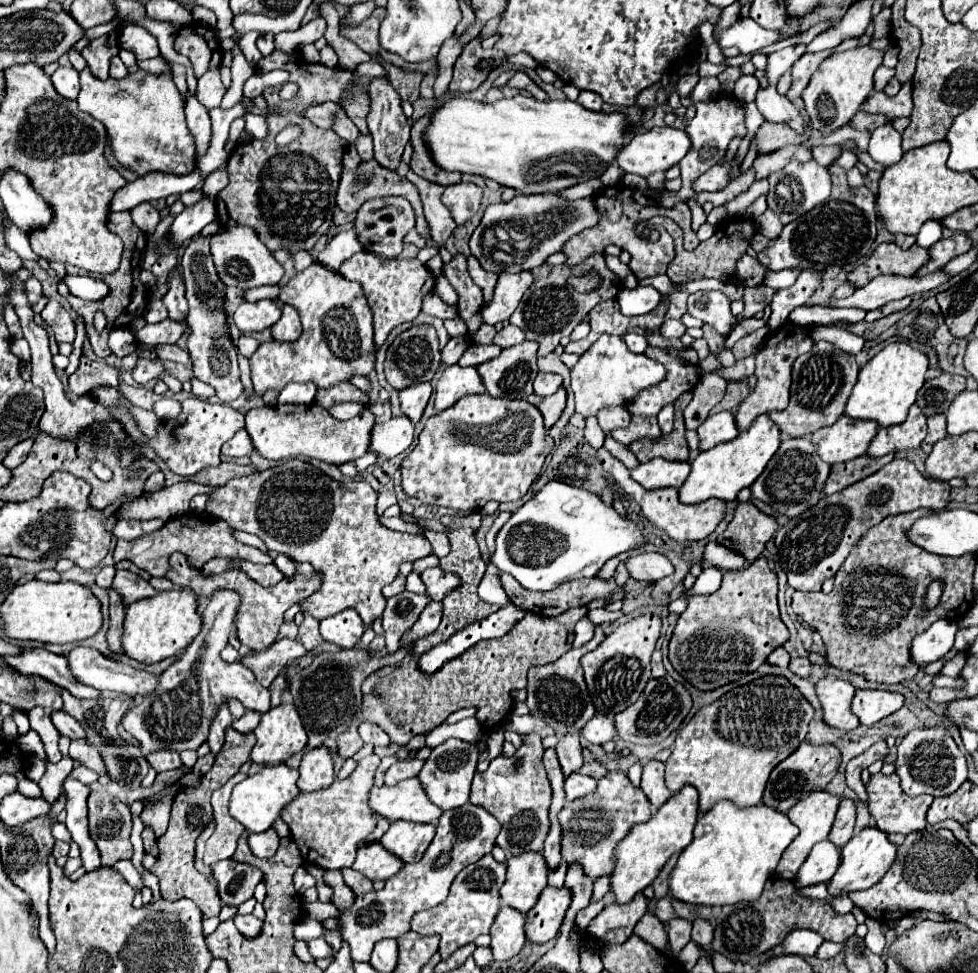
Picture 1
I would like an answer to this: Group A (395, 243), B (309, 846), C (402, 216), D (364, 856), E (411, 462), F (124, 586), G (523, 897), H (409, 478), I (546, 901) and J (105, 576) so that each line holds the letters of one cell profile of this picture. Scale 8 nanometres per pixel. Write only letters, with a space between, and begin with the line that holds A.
A C
B
D
E H
F
G
I
J

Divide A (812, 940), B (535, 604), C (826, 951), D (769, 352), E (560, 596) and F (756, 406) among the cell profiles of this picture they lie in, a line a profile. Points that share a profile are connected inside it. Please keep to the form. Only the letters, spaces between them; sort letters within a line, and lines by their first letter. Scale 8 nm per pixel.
A
B E
C
D F

